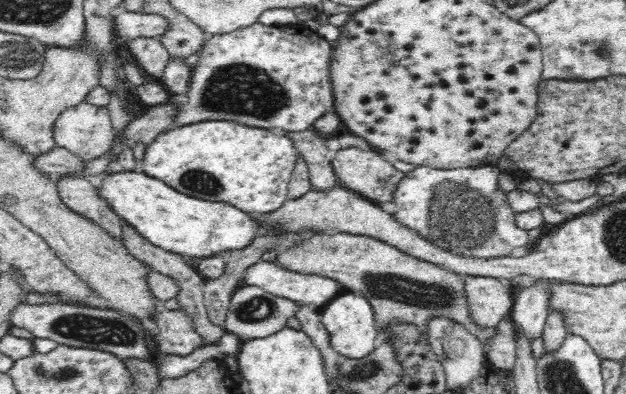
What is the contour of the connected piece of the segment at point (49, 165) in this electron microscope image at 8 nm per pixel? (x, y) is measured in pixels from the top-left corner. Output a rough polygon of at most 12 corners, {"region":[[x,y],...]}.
{"region":[[64,147],[35,154],[46,174],[75,173],[84,161]]}

